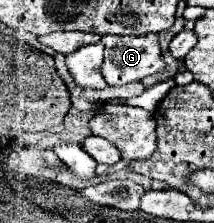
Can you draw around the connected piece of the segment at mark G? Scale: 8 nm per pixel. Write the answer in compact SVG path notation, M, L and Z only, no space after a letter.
M153 32L143 34L143 36L101 36L101 42L105 46L105 60L103 60L101 72L103 72L103 78L107 80L107 84L111 84L111 86L139 82L145 76L151 76L165 68L159 38Z

